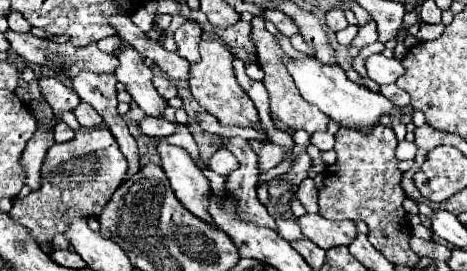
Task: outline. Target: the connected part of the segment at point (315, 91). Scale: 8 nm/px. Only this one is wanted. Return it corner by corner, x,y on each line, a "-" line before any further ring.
314,57
308,59
292,59
286,61
290,75
294,77
294,83
300,91
300,95
316,105
322,113
326,113
332,121
336,121
342,127
350,127
350,129
360,129
360,133
370,133
372,127
376,127
380,123
382,115
390,115
392,109
396,107
392,101
388,101
384,95
374,93
370,89
366,89
364,85
352,83
346,75
342,67
330,67
320,63

